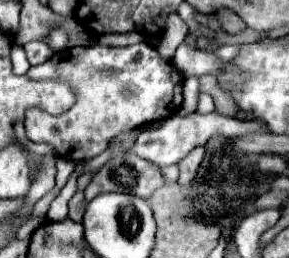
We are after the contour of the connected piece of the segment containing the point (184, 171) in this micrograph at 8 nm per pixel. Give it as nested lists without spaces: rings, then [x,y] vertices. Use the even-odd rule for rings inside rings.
[[[195,147],[183,161],[177,163],[177,167],[179,167],[179,183],[181,185],[191,185],[195,173],[197,173],[197,167],[203,161],[203,155],[205,155],[205,149],[203,147]]]

